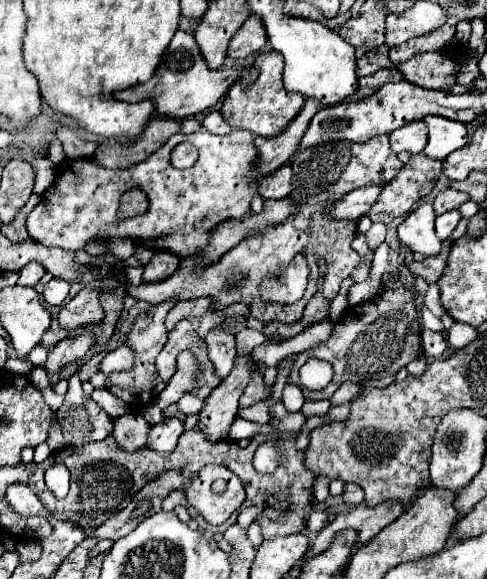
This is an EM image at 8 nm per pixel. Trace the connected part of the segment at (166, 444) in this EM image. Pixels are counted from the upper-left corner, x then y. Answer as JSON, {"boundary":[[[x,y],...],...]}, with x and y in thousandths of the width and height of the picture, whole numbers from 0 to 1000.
{"boundary":[[[343,722],[331,732],[318,732],[306,750],[306,774],[322,781],[351,781],[363,770],[363,756],[376,746],[372,722]]]}

